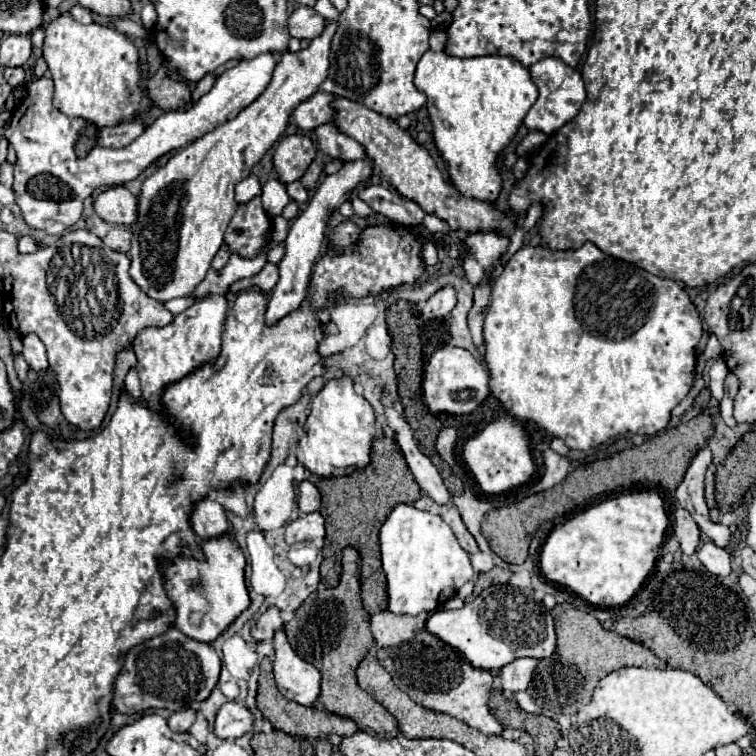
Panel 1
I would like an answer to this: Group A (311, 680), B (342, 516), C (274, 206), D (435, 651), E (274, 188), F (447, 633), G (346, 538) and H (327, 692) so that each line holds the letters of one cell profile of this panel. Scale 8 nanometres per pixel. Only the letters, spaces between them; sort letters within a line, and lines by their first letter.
A
B G
C E
D
F
H

